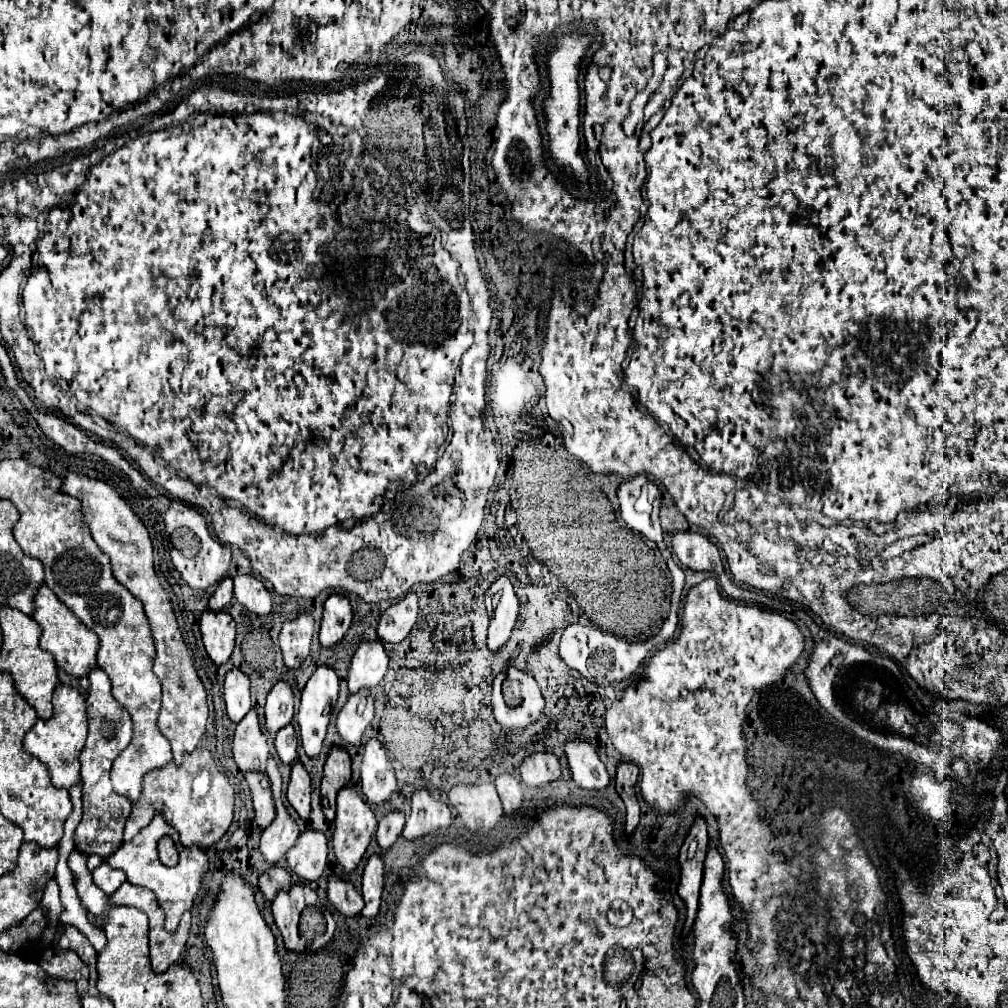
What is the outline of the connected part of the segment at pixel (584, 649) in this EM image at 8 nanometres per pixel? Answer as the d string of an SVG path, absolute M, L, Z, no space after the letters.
M674 590L674 600L672 600L672 610L668 618L664 621L662 630L658 636L644 640L644 642L626 642L624 638L618 638L614 634L608 634L604 630L592 628L592 626L582 626L582 624L570 624L560 640L560 656L562 660L578 670L588 682L604 686L604 684L612 684L612 682L624 682L628 680L632 674L636 674L636 670L642 666L642 662L646 660L646 656L650 656L652 650L658 648L658 644L666 644L672 639L678 624L678 612L676 612L676 590Z

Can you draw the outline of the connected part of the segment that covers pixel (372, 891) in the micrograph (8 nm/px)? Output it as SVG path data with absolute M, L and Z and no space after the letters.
M372 856L364 868L362 876L362 896L364 896L364 918L374 918L378 914L382 902L382 888L384 888L384 864L380 856Z

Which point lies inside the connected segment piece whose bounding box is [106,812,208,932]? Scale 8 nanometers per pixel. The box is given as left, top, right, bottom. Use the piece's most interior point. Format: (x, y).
(175, 888)

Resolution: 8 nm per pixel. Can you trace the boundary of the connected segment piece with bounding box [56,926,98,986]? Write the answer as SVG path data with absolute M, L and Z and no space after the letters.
M62 926L60 932L58 932L58 940L56 944L62 948L62 950L74 950L84 964L88 964L90 968L90 984L96 986L98 982L98 970L96 970L96 950L94 946L86 940L86 936L76 928L76 926Z

